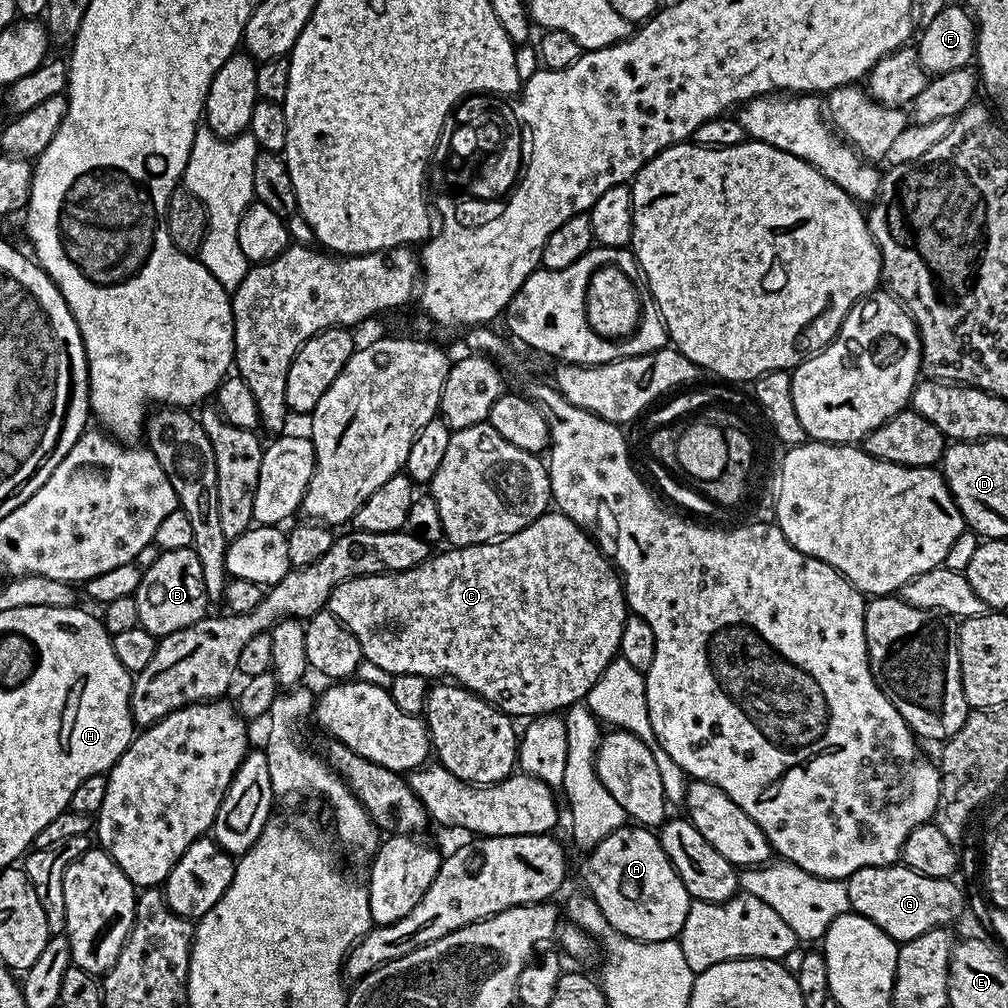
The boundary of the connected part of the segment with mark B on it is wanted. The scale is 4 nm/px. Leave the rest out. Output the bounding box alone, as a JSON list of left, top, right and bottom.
[135,547,210,638]

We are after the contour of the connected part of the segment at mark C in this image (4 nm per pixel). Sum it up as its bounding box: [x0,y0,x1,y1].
[327,510,630,718]

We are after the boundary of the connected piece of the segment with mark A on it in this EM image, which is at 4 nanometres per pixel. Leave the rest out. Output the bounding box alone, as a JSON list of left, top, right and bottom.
[584,826,690,940]

